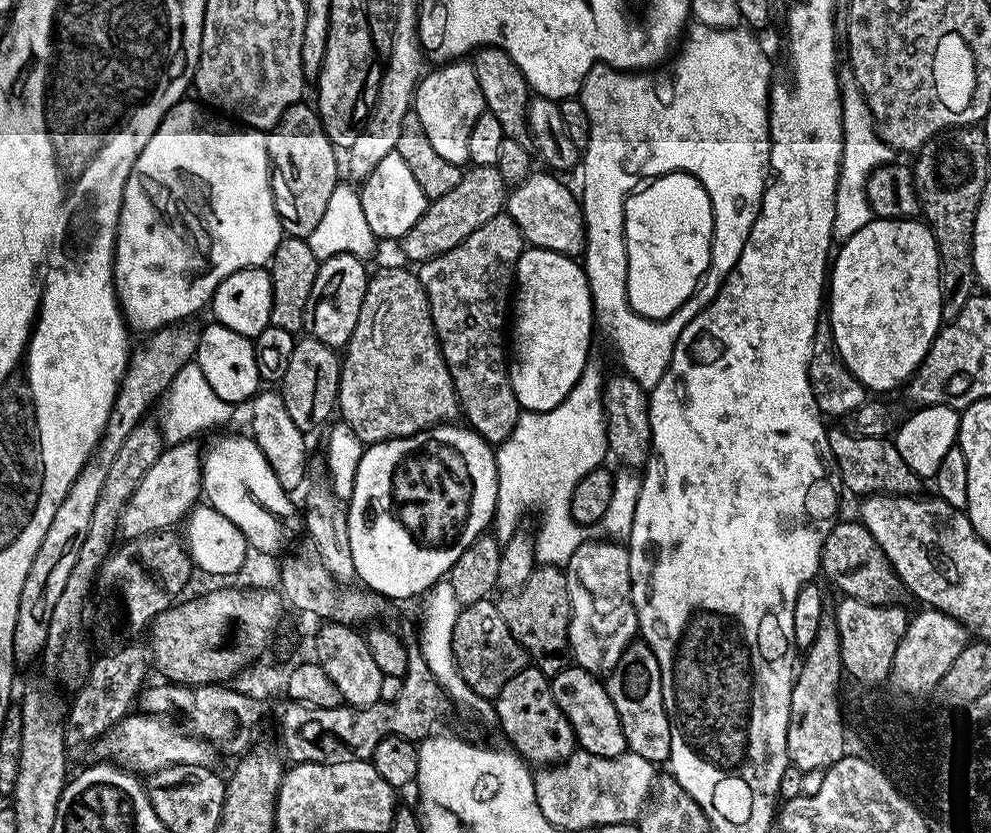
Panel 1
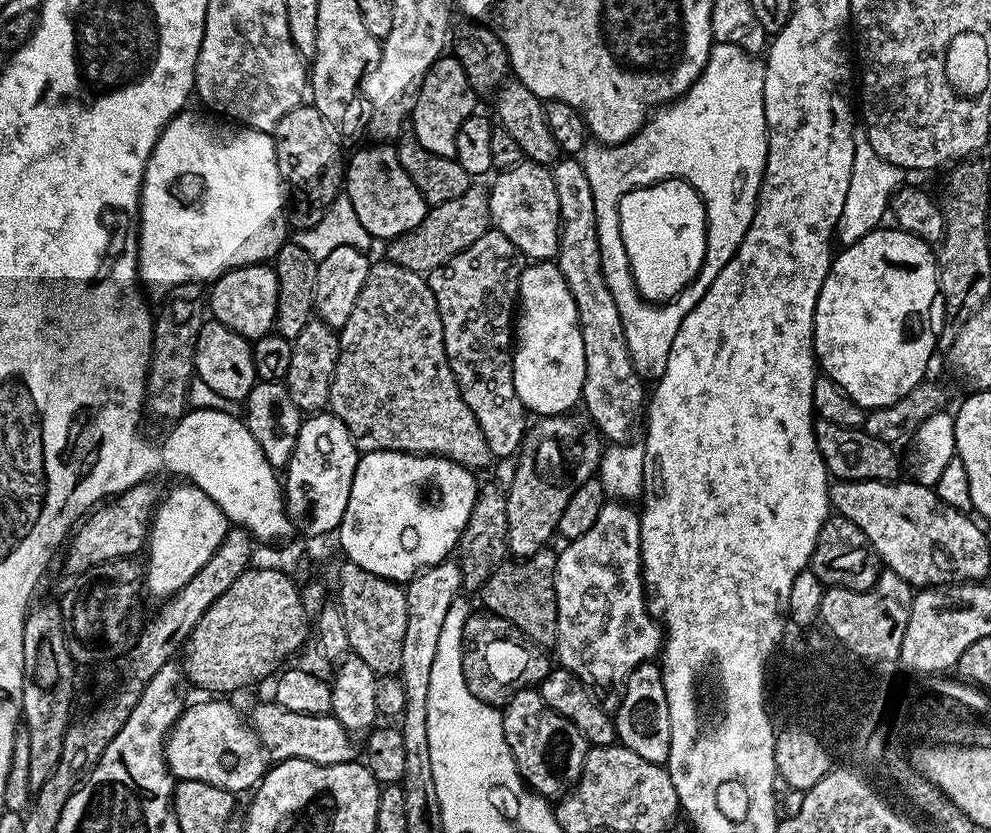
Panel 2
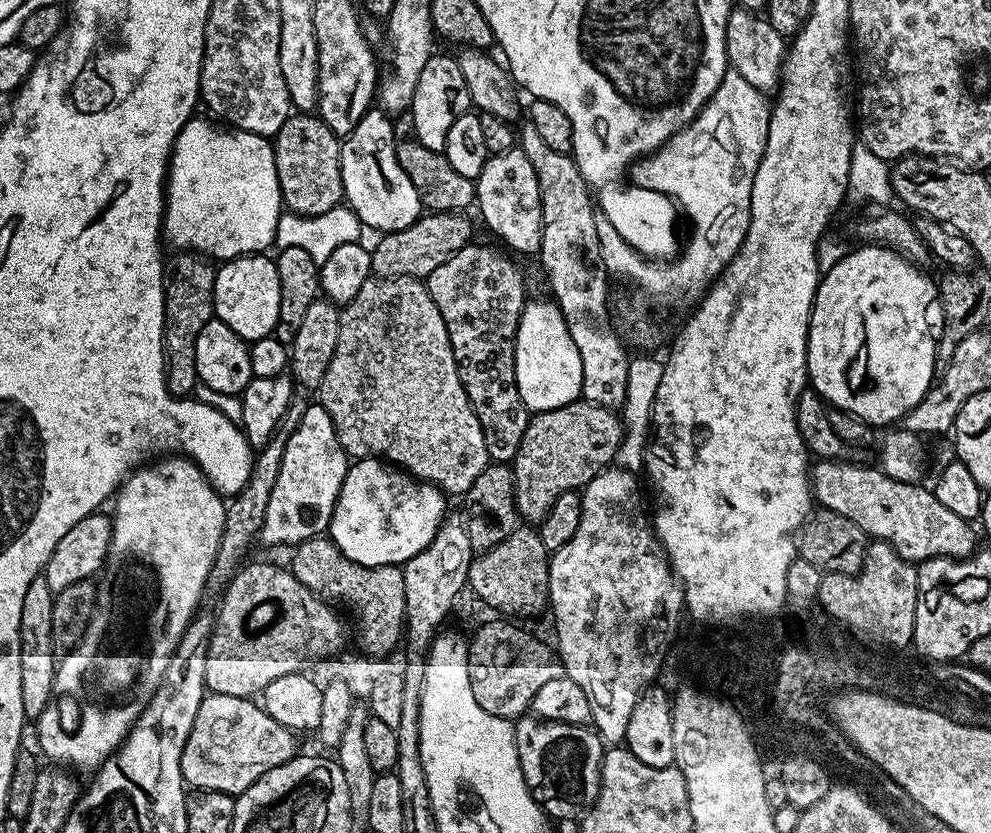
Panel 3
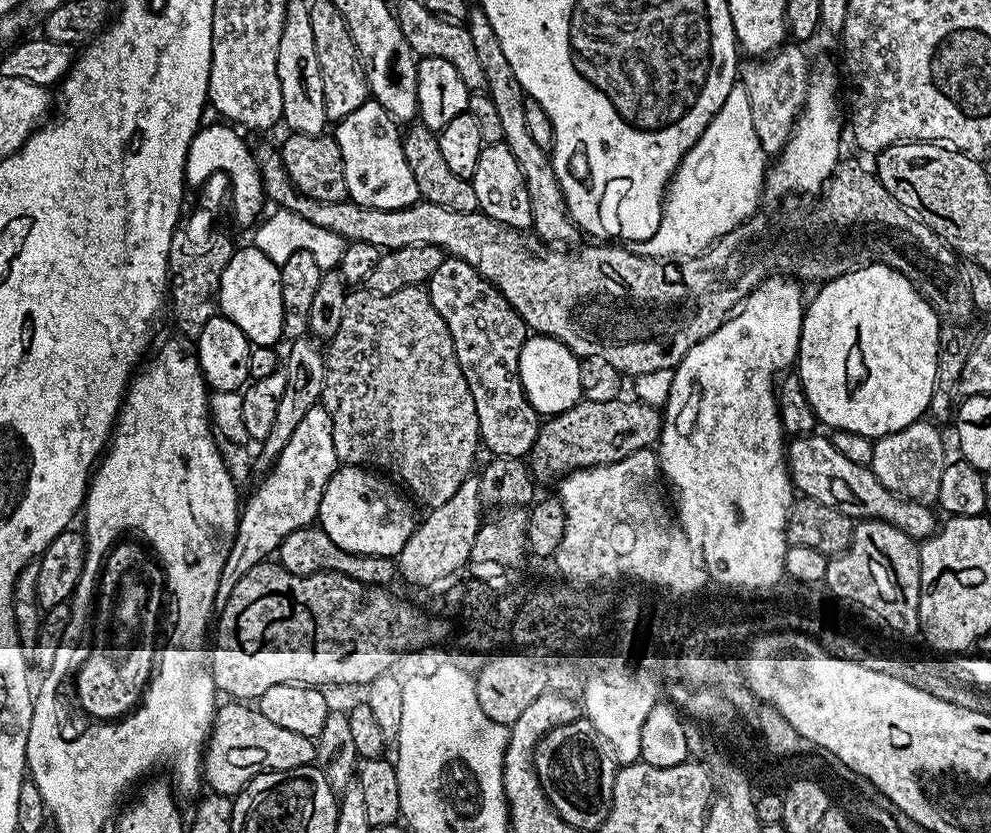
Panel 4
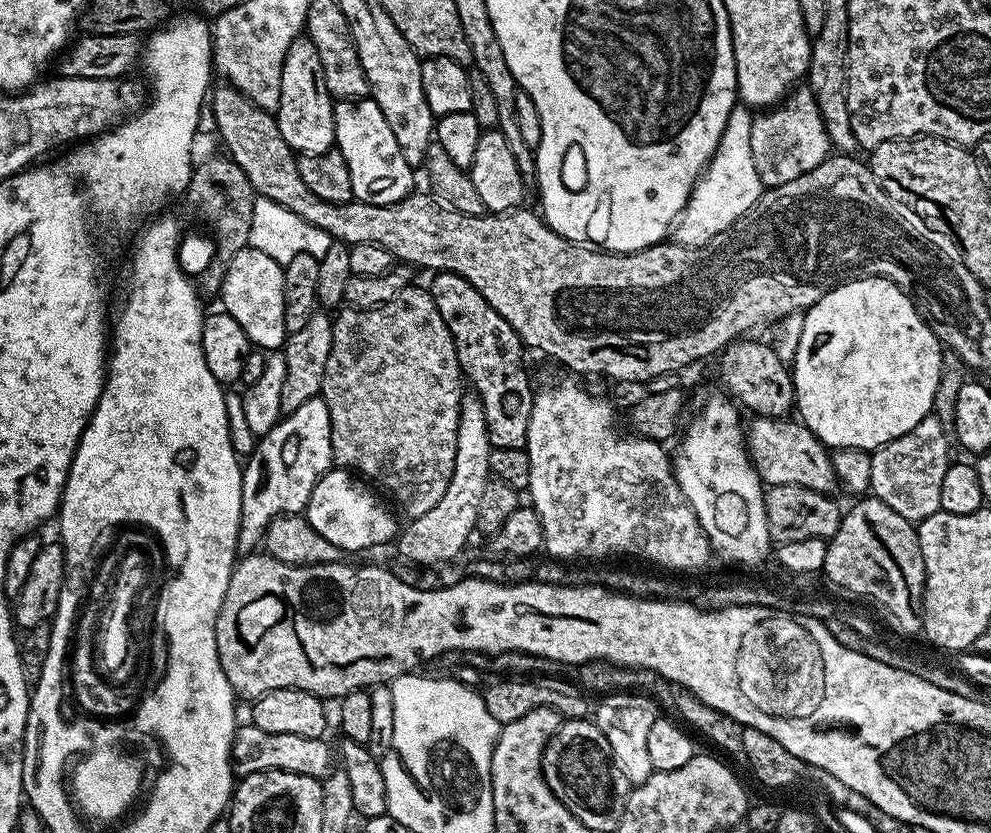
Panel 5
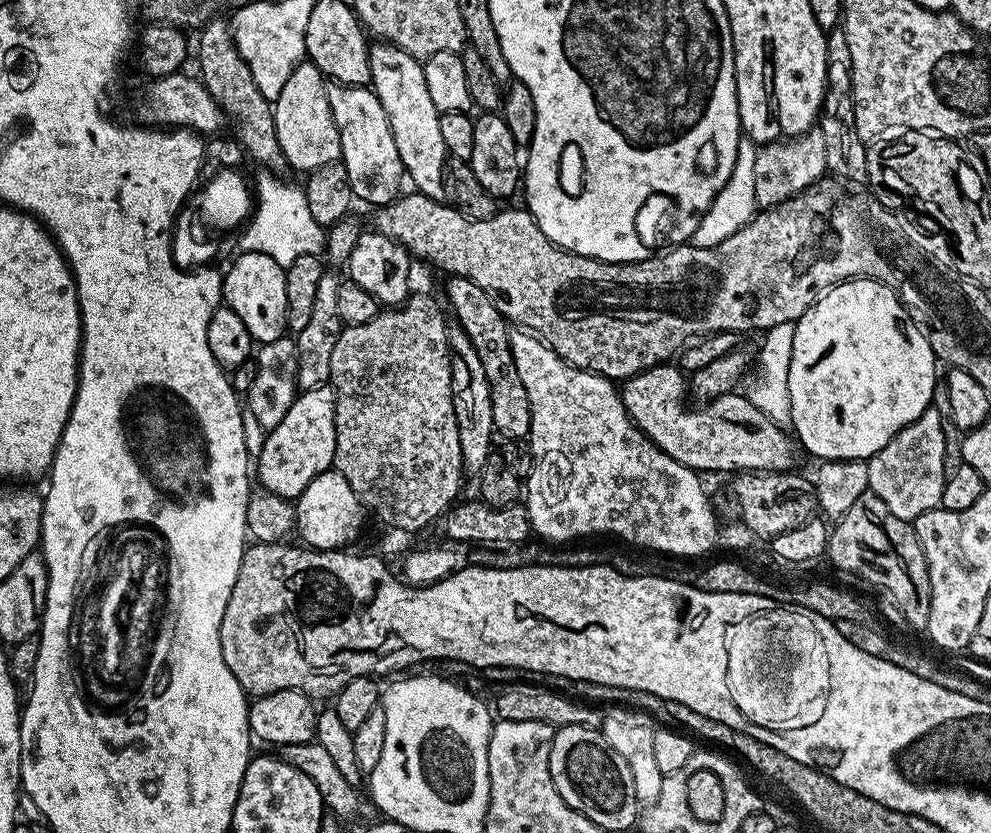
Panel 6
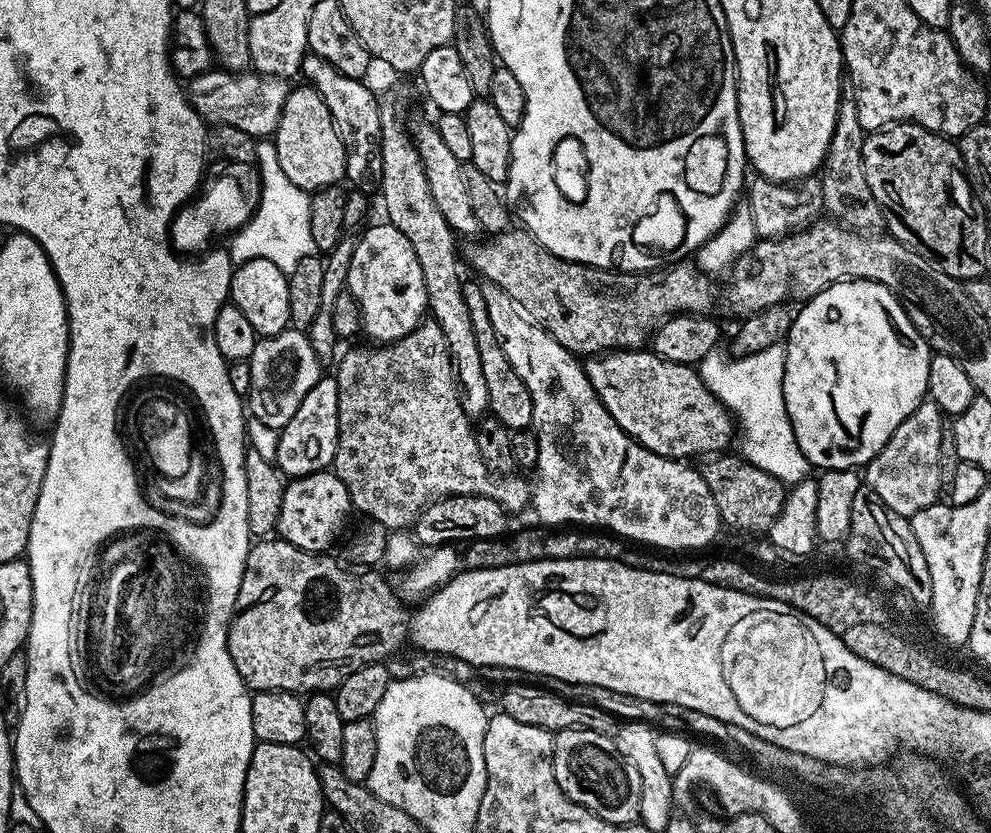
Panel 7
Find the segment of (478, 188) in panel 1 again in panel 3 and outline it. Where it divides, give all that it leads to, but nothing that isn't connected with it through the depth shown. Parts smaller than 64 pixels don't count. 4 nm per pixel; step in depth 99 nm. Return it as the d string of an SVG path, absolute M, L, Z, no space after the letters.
M428 212L402 230L383 233L370 248L373 273L382 280L393 280L396 276L427 278L473 239L472 224L466 217L459 212Z

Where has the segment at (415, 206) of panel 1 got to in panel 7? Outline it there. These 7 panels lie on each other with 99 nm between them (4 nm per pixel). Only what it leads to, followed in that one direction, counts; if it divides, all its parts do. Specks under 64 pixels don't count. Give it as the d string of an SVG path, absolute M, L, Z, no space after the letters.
M311 54L305 55L302 66L299 70L301 77L305 76L307 83L311 87L318 90L318 94L322 94L322 98L326 102L326 106L332 115L332 121L336 123L336 129L340 132L340 140L344 143L344 153L346 154L346 173L347 183L352 183L351 187L357 192L375 193L382 182L382 154L380 153L380 106L381 101L376 100L376 96L367 88L364 80L355 80L354 78L346 78L346 74L342 74L338 70L334 70L334 66L330 66L330 62L326 62L326 58L318 58Z

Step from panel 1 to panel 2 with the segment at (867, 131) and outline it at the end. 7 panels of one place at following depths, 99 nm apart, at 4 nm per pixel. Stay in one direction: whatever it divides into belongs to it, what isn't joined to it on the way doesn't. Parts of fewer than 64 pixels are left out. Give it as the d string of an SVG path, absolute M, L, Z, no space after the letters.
M857 139L854 150L854 166L850 174L850 190L846 190L846 198L842 202L842 214L834 229L835 239L841 245L847 246L858 242L858 238L866 238L866 234L881 227L889 215L893 193L905 183L904 176L906 176L905 169L894 166L878 154L874 154L867 139Z

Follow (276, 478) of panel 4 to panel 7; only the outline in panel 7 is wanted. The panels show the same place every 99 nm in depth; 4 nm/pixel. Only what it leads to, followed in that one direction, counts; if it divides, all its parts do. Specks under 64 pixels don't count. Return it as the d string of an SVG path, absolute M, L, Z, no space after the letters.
M321 378L314 390L310 390L310 394L302 398L302 406L298 406L294 418L290 418L290 422L279 429L279 434L274 463L285 477L309 476L325 471L336 456L338 438L338 386L335 379Z

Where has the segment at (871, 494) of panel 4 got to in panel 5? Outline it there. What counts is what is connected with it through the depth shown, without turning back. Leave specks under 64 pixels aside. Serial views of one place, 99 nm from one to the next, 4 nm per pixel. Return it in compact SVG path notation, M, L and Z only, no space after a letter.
M756 416L753 421L746 428L746 447L765 485L806 486L806 490L829 494L837 491L838 481L829 449L803 422L796 418L775 420L769 416Z

